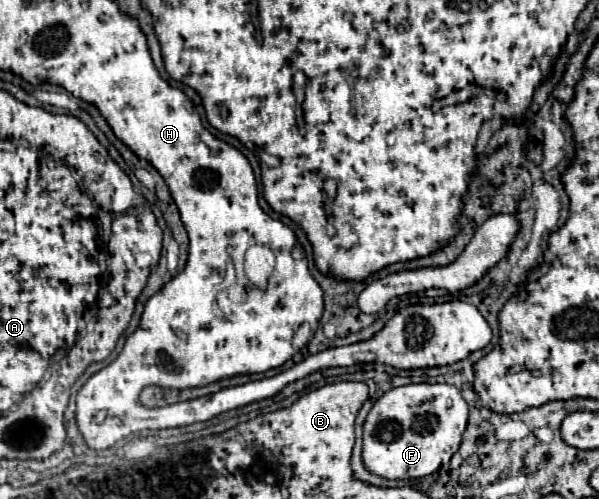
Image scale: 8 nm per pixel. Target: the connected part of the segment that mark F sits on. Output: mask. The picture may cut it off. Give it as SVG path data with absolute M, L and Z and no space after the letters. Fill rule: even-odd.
M408 384L378 398L364 422L362 460L372 474L388 480L422 478L450 462L468 426L468 404L450 384Z

